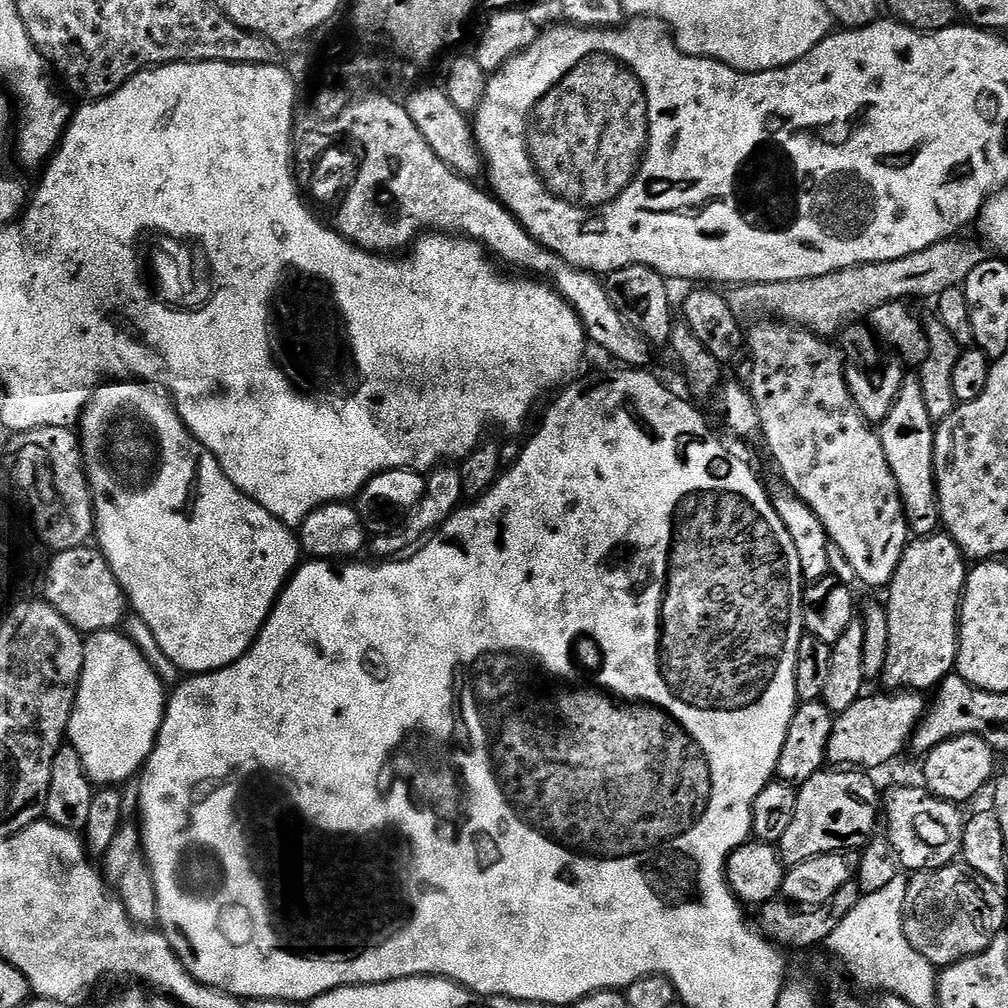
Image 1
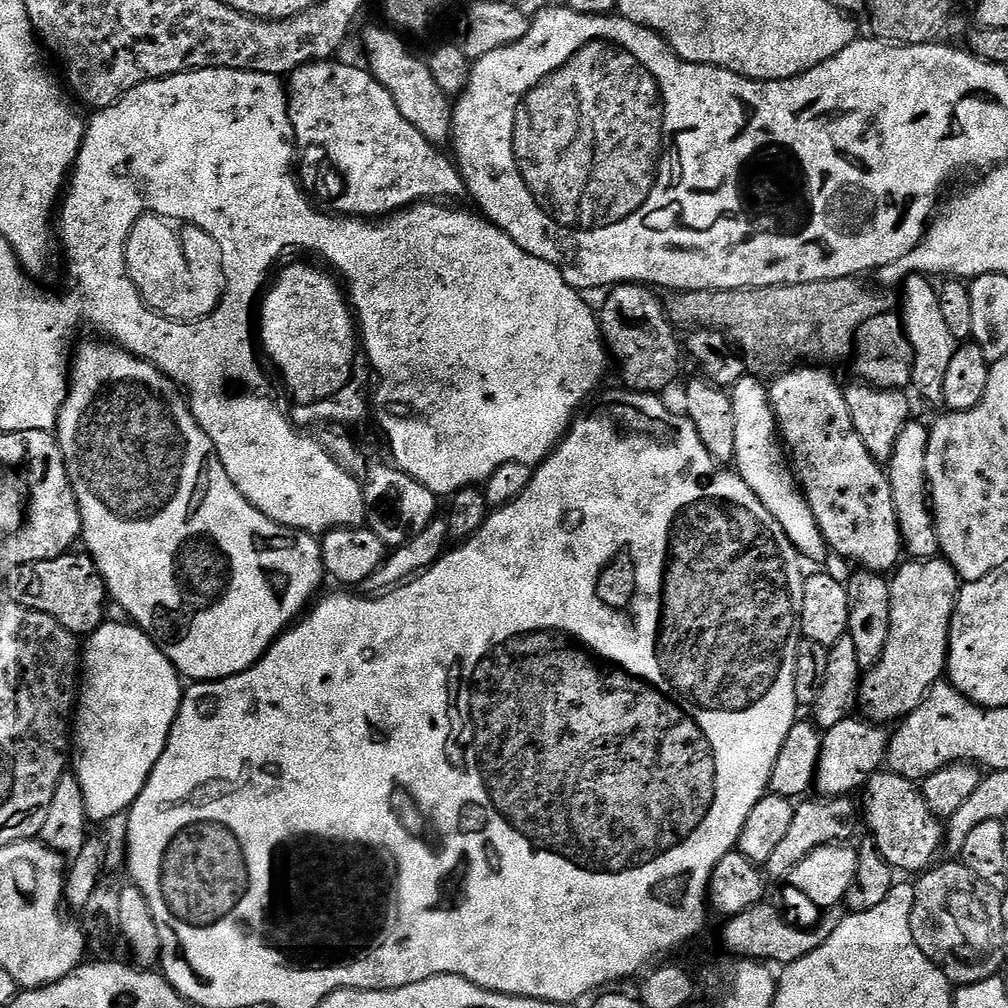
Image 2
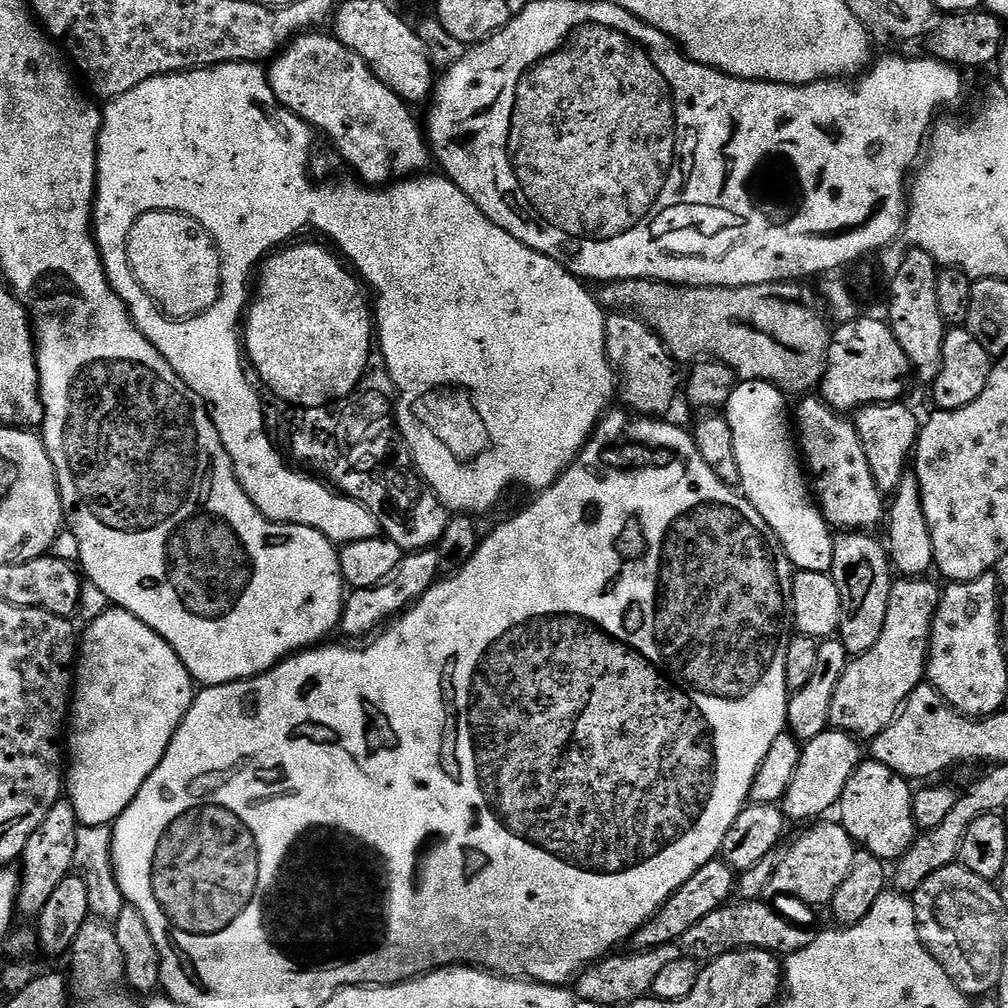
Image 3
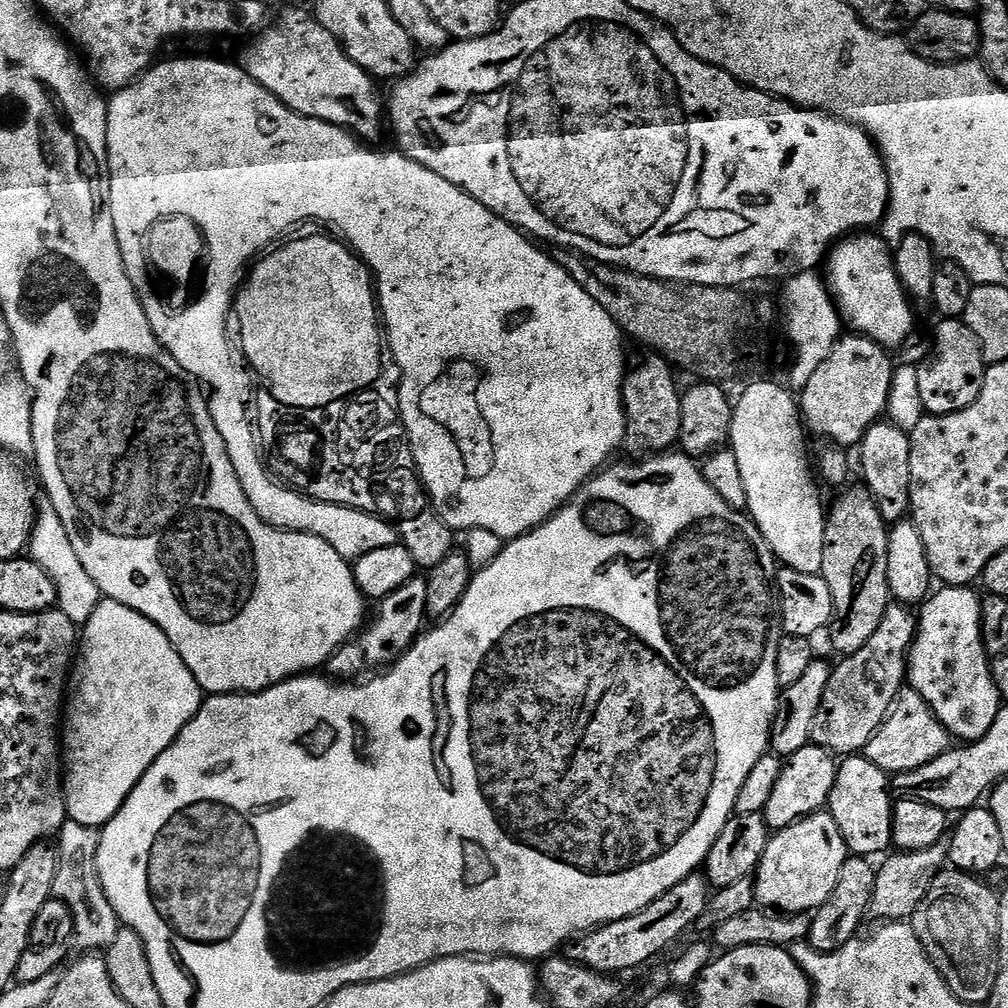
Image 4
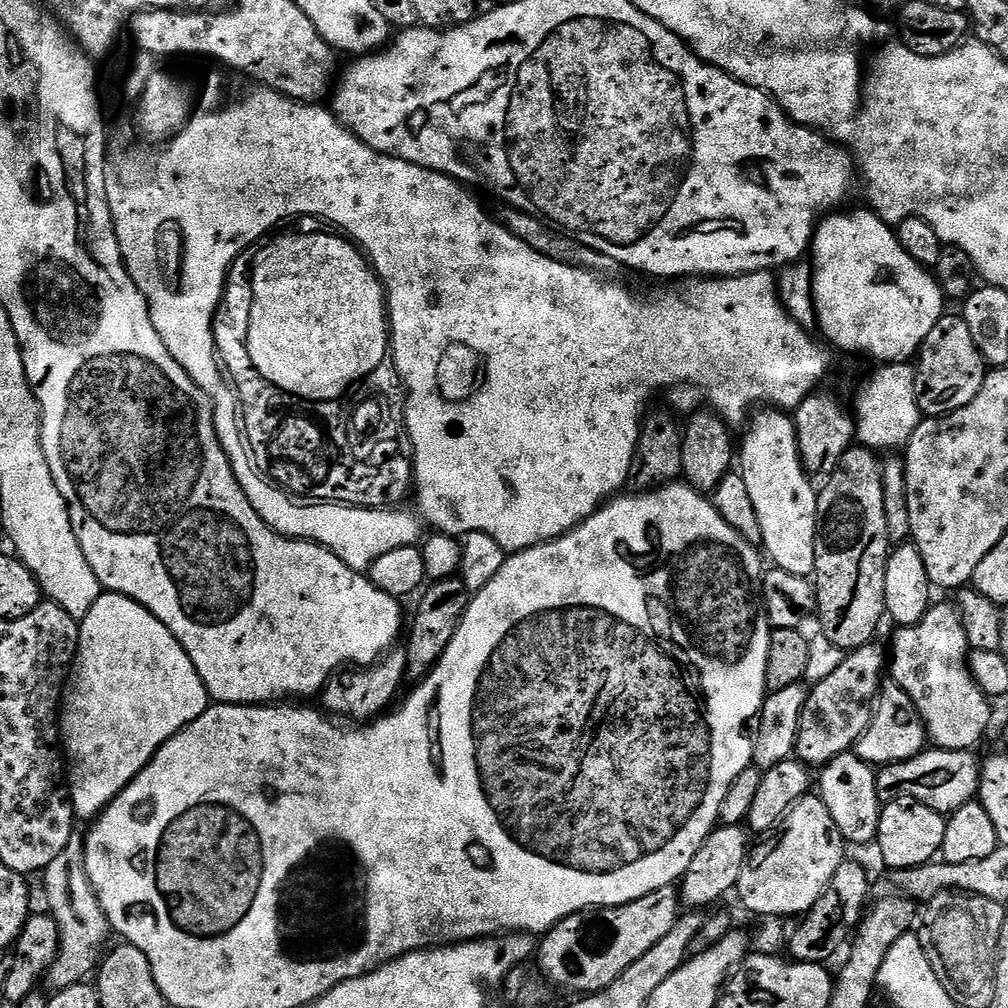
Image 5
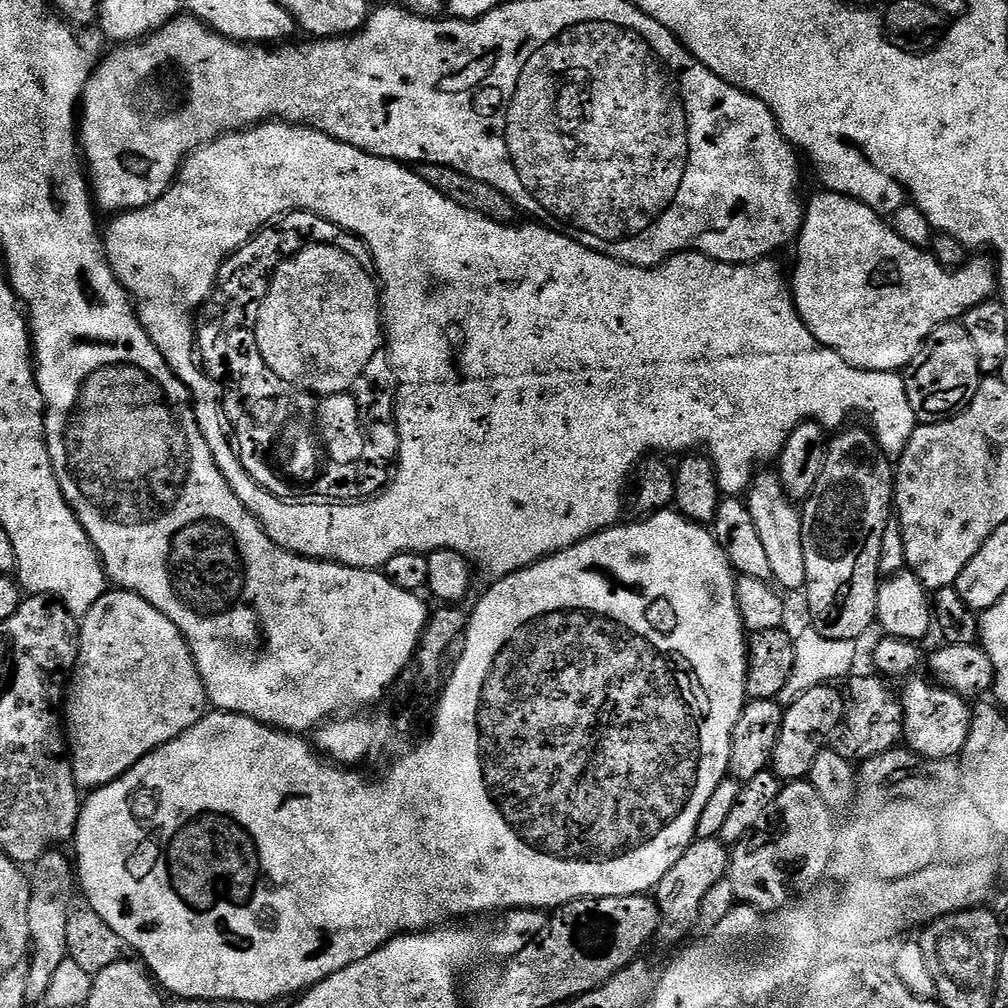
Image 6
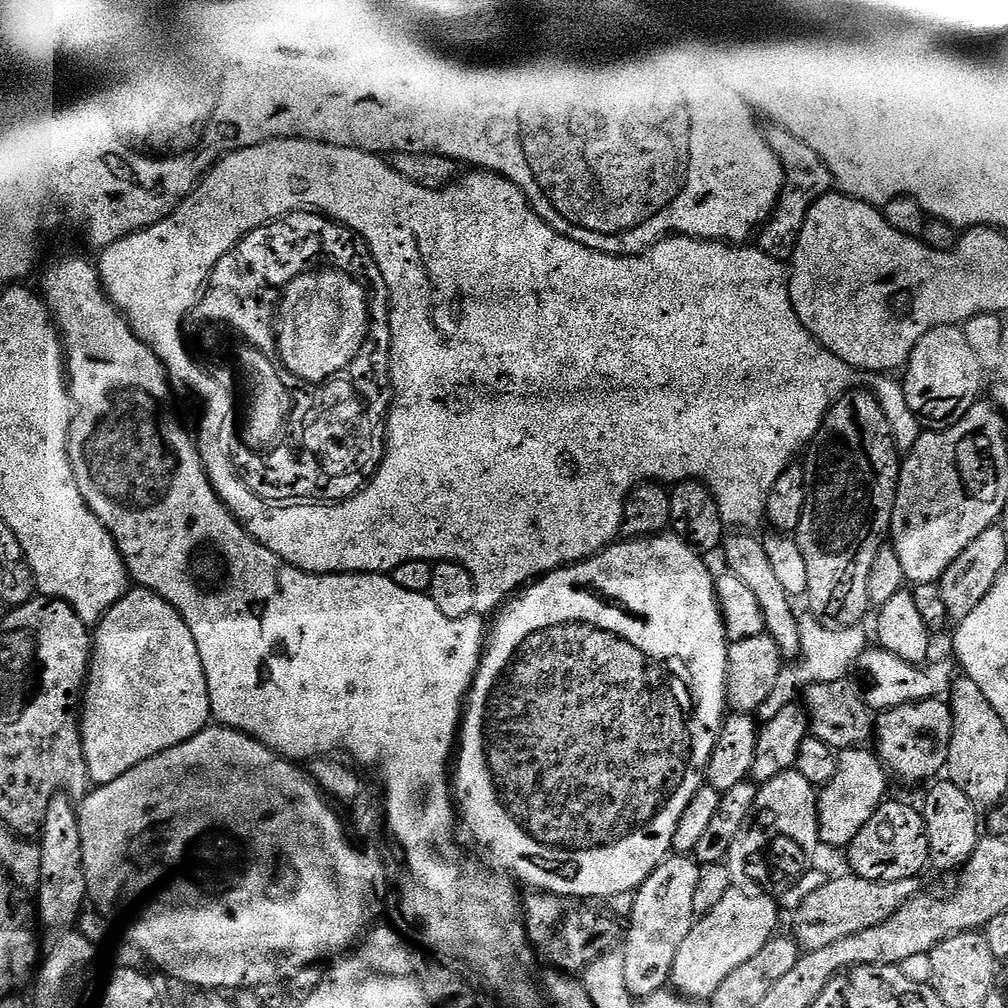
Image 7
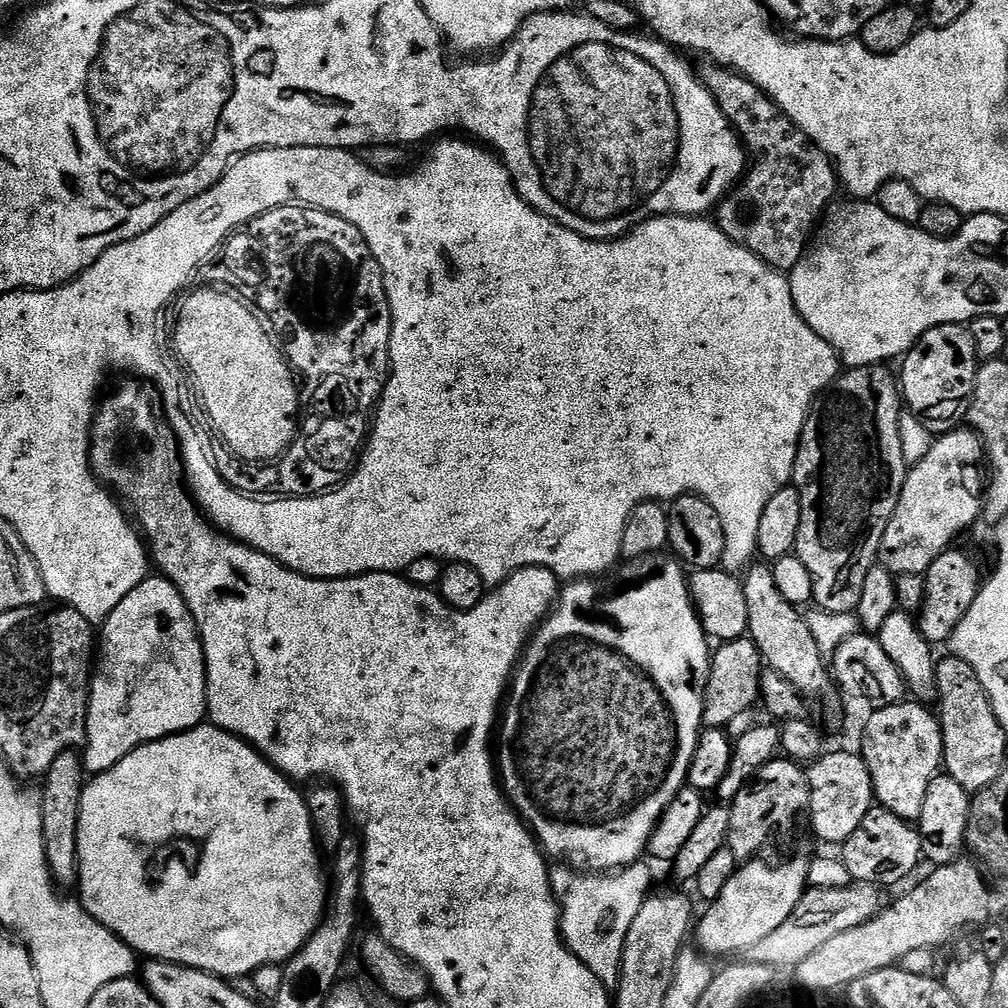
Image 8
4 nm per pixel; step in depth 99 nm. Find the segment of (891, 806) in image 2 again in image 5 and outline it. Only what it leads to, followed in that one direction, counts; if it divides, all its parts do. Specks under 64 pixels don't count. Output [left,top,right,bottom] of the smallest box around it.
[818,751,882,845]

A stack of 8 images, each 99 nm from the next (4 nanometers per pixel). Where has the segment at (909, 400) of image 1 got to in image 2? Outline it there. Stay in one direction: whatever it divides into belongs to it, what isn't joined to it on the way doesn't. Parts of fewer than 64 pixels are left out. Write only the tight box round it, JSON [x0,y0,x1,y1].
[886,422,940,560]

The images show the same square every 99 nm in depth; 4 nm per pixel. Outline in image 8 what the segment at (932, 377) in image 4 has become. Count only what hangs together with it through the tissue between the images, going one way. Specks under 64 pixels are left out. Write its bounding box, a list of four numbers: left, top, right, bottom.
[898,324,978,434]

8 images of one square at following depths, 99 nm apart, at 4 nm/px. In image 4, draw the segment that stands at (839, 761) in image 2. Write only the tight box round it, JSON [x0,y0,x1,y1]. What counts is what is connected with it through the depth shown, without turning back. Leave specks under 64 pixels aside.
[762,742,838,830]

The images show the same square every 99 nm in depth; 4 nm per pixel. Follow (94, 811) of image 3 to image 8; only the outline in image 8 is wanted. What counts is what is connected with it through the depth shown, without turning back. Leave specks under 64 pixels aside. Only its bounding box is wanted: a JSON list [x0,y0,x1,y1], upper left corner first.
[82,574,208,774]

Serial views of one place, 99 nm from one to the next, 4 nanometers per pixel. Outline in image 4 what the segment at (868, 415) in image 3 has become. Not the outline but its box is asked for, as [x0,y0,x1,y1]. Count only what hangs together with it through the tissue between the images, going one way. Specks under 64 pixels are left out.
[860,422,911,524]

